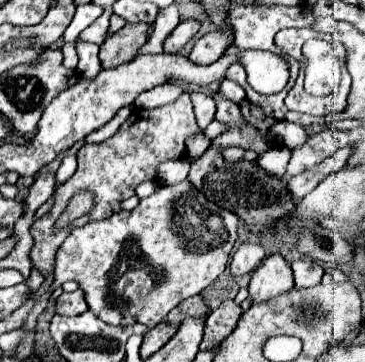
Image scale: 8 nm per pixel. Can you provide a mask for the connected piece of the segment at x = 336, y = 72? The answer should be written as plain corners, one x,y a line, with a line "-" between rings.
325,39
305,43
305,89
311,95
329,95
341,81
341,63

